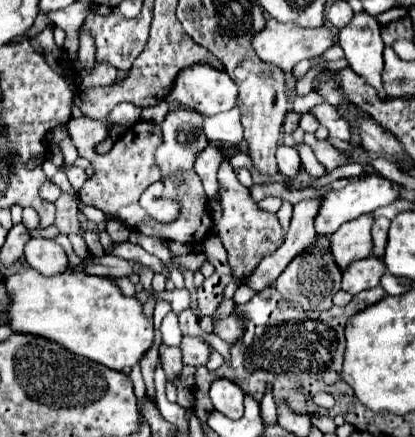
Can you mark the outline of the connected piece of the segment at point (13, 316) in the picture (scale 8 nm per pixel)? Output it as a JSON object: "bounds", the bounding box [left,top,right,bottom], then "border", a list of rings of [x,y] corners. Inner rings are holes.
{"bounds":[5,268,153,370],"border":[[[21,268],[17,274],[7,276],[7,294],[11,298],[5,310],[5,324],[17,334],[33,334],[65,346],[69,352],[99,362],[111,370],[131,368],[141,360],[153,342],[153,320],[141,312],[137,298],[127,298],[121,290],[103,276],[91,276],[83,272],[63,272],[57,276],[43,276],[33,268]]]}

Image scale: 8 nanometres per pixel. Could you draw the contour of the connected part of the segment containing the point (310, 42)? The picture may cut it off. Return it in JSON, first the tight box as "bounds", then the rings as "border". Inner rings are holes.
{"bounds":[251,18,333,72],"border":[[[269,18],[265,22],[265,26],[251,38],[251,46],[257,52],[257,56],[263,62],[273,64],[285,72],[289,72],[297,62],[301,62],[305,58],[313,58],[313,56],[323,54],[331,44],[333,44],[333,34],[325,26],[319,30],[303,30],[295,24],[279,24],[273,18]]]}

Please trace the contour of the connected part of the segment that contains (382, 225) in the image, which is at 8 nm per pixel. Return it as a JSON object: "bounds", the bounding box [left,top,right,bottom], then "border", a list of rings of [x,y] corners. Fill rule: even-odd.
{"bounds":[373,218,389,256],"border":[[[377,218],[373,224],[373,252],[375,256],[383,256],[385,244],[387,244],[387,230],[389,230],[389,220],[387,218]]]}

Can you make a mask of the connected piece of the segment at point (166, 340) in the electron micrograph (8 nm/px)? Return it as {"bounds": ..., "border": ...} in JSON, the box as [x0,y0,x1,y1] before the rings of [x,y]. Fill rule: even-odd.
{"bounds":[161,312,181,346],"border":[[[169,312],[163,322],[161,322],[161,336],[163,336],[163,344],[165,346],[179,346],[181,344],[181,330],[179,330],[179,322],[177,322],[177,314]]]}

